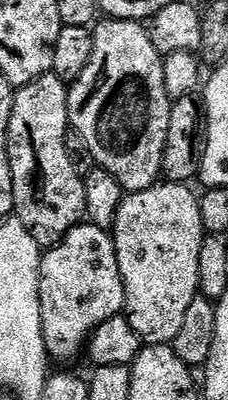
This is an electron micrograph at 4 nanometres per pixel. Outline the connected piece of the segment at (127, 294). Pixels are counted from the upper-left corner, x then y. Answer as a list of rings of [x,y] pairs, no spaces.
[[[162,180],[147,190],[127,193],[112,227],[124,284],[124,313],[143,343],[151,346],[173,343],[184,324],[188,304],[200,294],[198,277],[204,231],[200,198],[190,188],[180,182]]]

